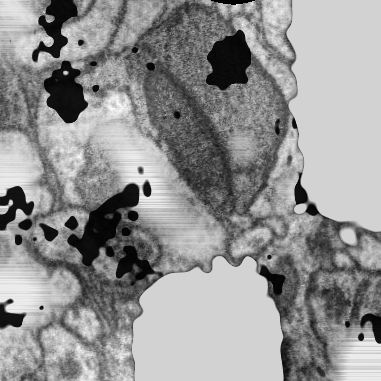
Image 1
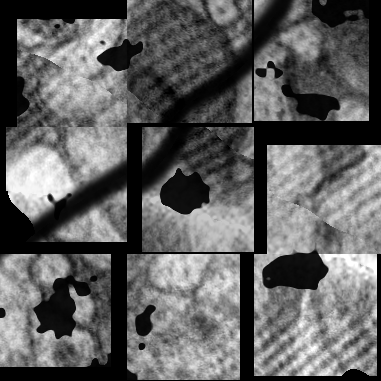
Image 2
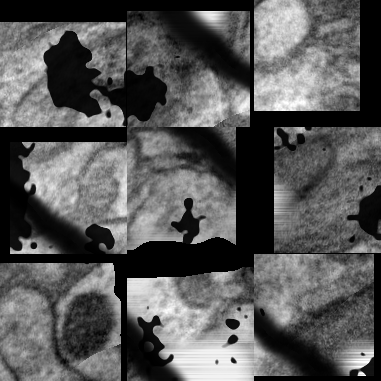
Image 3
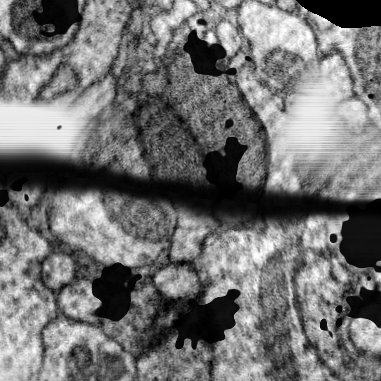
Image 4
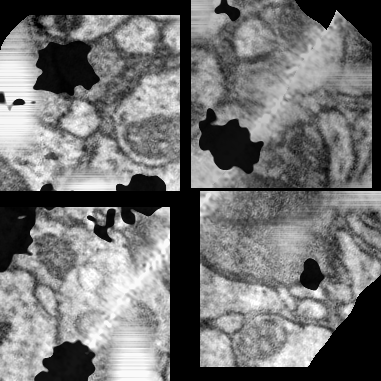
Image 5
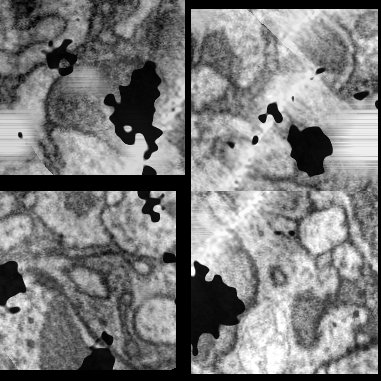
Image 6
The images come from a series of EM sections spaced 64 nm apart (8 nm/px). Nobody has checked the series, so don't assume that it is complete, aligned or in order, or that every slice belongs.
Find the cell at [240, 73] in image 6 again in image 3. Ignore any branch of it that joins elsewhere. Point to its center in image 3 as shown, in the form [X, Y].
[279, 23]

